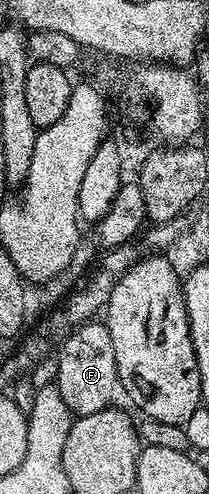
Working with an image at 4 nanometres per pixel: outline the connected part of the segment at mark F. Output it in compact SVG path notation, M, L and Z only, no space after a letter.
M82 321L72 334L68 335L55 356L57 379L55 385L63 402L75 416L94 414L110 409L113 393L118 393L115 347L111 345L111 332L104 321Z

